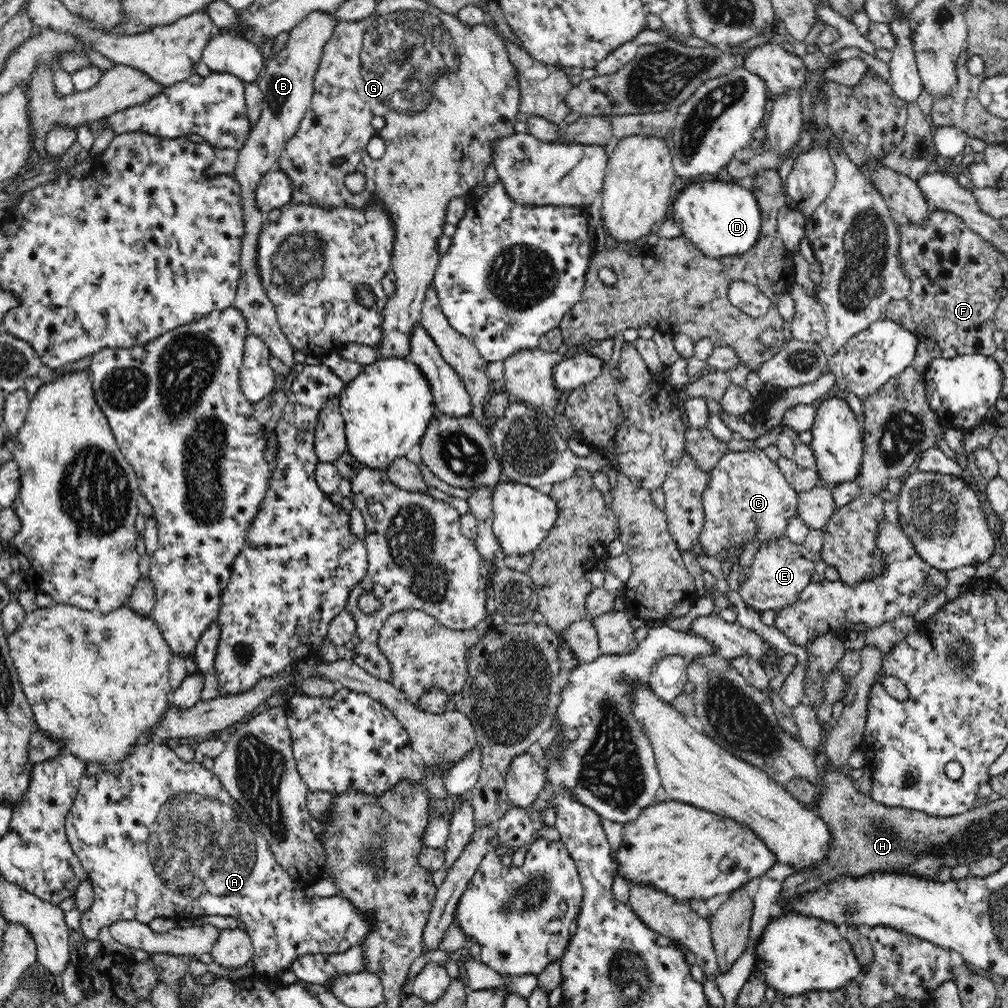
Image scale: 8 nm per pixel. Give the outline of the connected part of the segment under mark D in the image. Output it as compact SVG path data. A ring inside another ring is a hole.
M726 177L706 182L694 181L687 188L682 188L671 212L685 236L712 258L752 251L763 224L763 215L752 191Z

